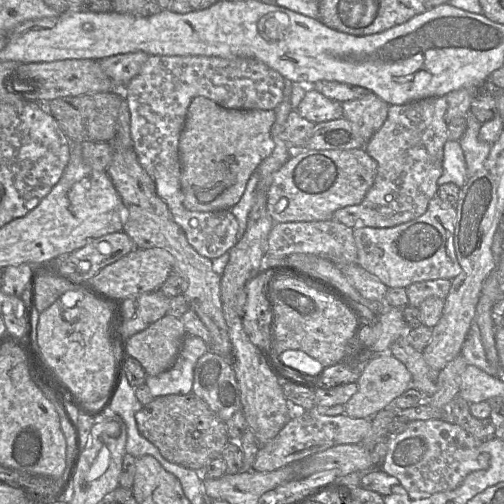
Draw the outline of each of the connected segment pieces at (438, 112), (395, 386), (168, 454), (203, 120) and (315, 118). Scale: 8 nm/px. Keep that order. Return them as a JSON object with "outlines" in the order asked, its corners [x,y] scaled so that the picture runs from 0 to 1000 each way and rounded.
{"outlines":[[[[885,192],[843,194],[812,202],[800,208],[774,208],[766,240],[724,288],[726,302],[748,321],[748,345],[740,367],[736,369],[724,393],[714,405],[671,415],[669,419],[663,421],[659,437],[675,440],[690,450],[696,450],[698,454],[718,450],[772,452],[812,440],[839,427],[847,419],[853,397],[865,391],[865,383],[871,371],[867,359],[877,345],[881,288],[889,280],[889,244],[883,240],[883,226],[887,214],[889,204]]],[[[772,692],[772,698],[758,698],[744,704],[728,718],[706,760],[710,774],[683,804],[683,821],[696,829],[736,831],[752,815],[778,806],[780,796],[815,768],[817,744],[798,718],[774,702]]],[[[385,780],[335,782],[306,790],[270,817],[276,857],[341,919],[399,937],[423,911],[438,907],[456,867],[446,837]]],[[[387,192],[373,212],[355,278],[357,363],[367,413],[419,421],[468,407],[494,353],[536,302],[546,238],[546,218],[450,216],[409,192]]],[[[619,173],[609,175],[587,220],[595,230],[625,246],[681,232],[679,206],[649,194]]]]}

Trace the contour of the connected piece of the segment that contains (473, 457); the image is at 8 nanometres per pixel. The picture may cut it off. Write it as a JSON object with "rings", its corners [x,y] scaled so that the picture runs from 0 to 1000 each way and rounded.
{"rings":[[[887,833],[813,835],[792,859],[770,861],[768,897],[756,933],[788,948],[810,976],[861,980],[899,972],[929,940],[968,925],[970,903],[950,901],[948,895],[954,879],[917,847]]]}

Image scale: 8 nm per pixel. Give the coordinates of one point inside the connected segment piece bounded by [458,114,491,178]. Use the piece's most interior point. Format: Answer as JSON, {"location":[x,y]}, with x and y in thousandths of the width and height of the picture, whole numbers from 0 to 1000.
{"location":[942,300]}

